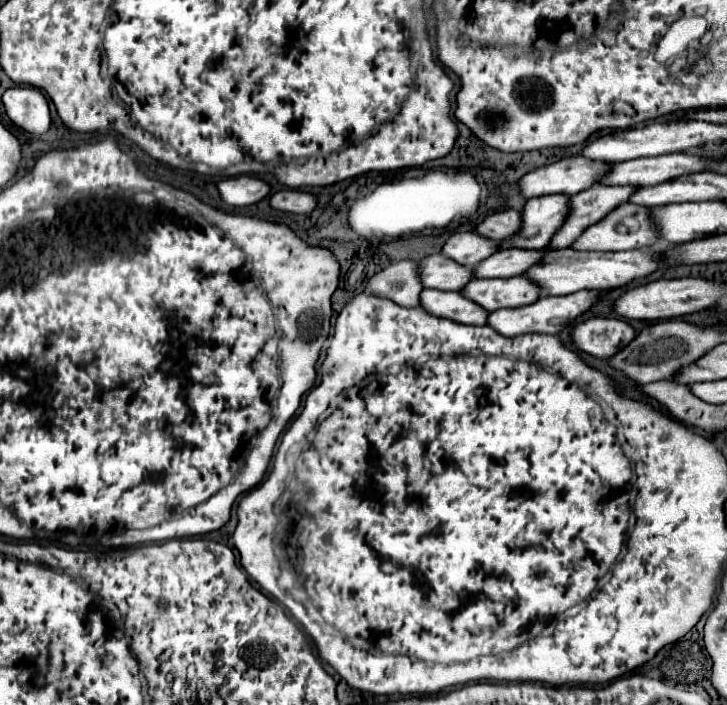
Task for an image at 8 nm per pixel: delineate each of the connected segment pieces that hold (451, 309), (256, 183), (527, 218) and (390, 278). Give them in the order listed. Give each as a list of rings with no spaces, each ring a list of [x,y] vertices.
[[[424,289],[420,293],[420,307],[434,317],[450,319],[462,325],[486,325],[488,317],[488,311],[456,291]]]
[[[240,175],[240,177],[222,179],[218,183],[218,193],[226,205],[246,207],[246,205],[258,203],[260,199],[264,199],[268,195],[268,185],[260,181],[258,177]]]
[[[566,195],[528,199],[522,209],[522,225],[516,235],[498,243],[498,249],[544,249],[568,213]]]
[[[398,261],[398,263],[388,265],[386,269],[382,269],[380,273],[376,273],[374,277],[368,279],[366,291],[370,295],[376,295],[376,297],[386,297],[386,299],[398,303],[400,307],[416,307],[418,305],[418,293],[422,291],[416,263],[412,263],[412,261]]]

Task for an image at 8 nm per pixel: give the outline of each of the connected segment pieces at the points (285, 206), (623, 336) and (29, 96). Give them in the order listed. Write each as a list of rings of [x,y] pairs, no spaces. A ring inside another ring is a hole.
[[[282,189],[276,191],[270,199],[270,207],[276,211],[286,213],[310,213],[316,207],[316,199],[310,193],[294,191],[294,189]]]
[[[592,317],[572,327],[570,335],[578,351],[584,351],[592,357],[608,357],[628,345],[636,331],[620,319]]]
[[[12,87],[4,91],[6,115],[24,131],[32,135],[44,135],[50,131],[48,101],[40,89]]]

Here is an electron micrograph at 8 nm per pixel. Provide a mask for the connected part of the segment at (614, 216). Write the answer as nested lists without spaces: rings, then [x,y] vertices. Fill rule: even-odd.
[[[632,203],[618,205],[614,211],[610,211],[600,223],[590,225],[572,245],[570,249],[576,251],[628,251],[628,249],[640,249],[640,247],[652,247],[658,241],[658,235],[654,235],[654,227],[648,219],[648,209]]]

